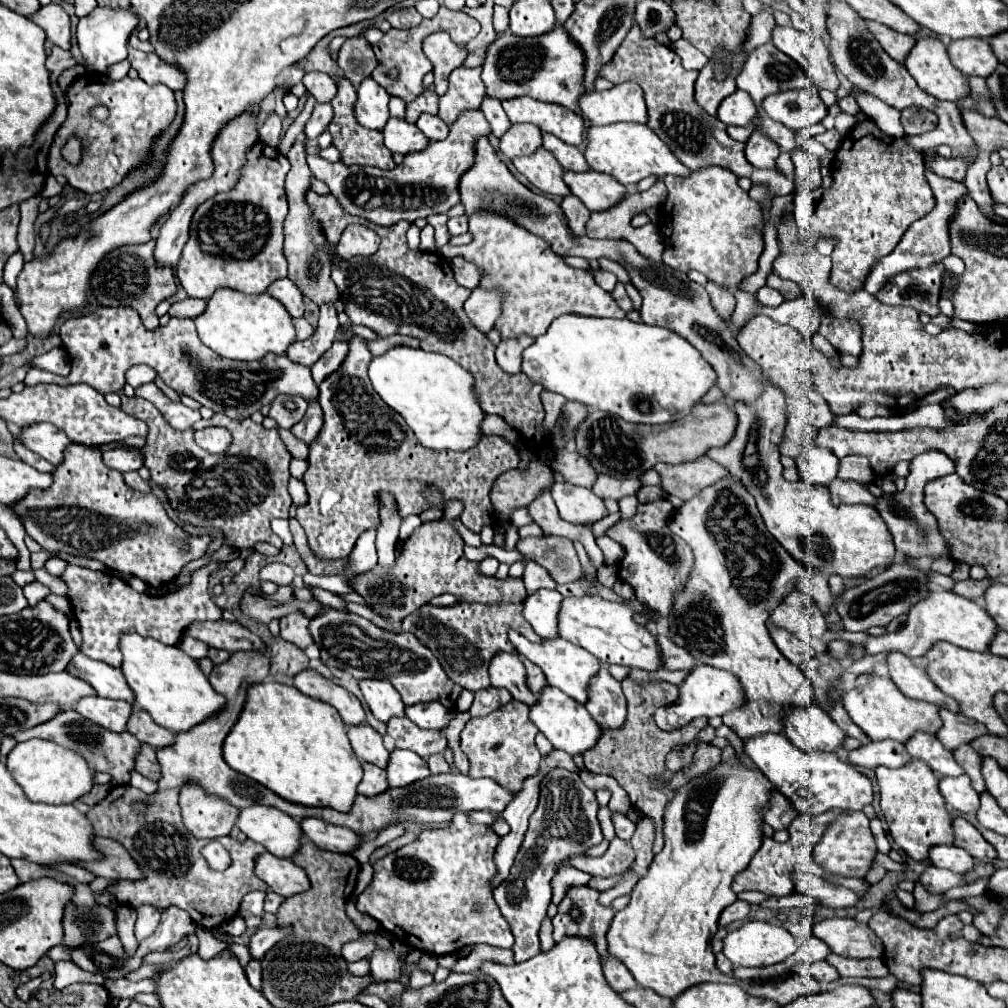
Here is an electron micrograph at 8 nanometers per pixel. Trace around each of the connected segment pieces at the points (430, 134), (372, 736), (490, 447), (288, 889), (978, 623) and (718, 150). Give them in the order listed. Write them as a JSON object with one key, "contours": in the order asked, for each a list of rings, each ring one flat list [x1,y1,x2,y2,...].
{"contours":[[[421,114,419,120,417,120,417,126,419,126,419,130,421,130,429,140,433,140,433,142,447,138,447,124,445,124,439,116]],[[369,724,349,726,347,736,361,762,371,762,379,768,387,766,389,750,383,746,383,736,373,726,369,726]],[[361,338,351,340,351,350,343,364,319,386,319,404,325,418,319,436,309,446,309,468,303,476,309,502,299,506,295,516,319,560,345,558,365,530,379,528,381,490,389,490,395,496,399,516,407,518,423,512,427,504,421,488,435,484,445,492,445,498,455,498,465,504,461,514,463,526,481,532,483,524,495,524,495,512,489,502,489,490,495,478,509,468,517,468,521,462,517,448,503,436,483,434,479,444,465,452,421,446,403,418,373,392,367,376,371,358]],[[263,852,255,858,255,876,259,876,269,886,269,890,285,898,303,892,309,886,309,878,303,868,295,866,287,858,279,858,269,852]],[[929,590,927,598,923,598,921,602,917,602,909,608,907,622,905,622,903,630,899,630,899,632,891,632,887,636,867,636,867,634,863,636,863,632,845,630,843,634,835,634,835,636,863,646,867,654,899,650,909,658,921,658,925,654,925,650,937,640,947,640,955,646,967,648,967,650,985,652,989,648,995,632,997,632,997,628,995,628,991,616,983,608,979,608,975,602,971,602,969,598,963,598,951,590]],[[633,22,613,58,599,70,599,76,611,80,613,84,631,80,643,88,649,114,647,126,671,148,675,158,689,170,697,170,703,166,723,166,737,176,751,178,751,182,771,182,771,190,775,190,775,196,791,194,795,188,793,180,783,176,779,170,759,170,751,166,745,160,743,144,729,138,725,130,727,126,721,124,717,118,707,116,707,112,699,108,693,98,693,84,697,80,697,74,697,70,689,72,683,68,681,58,675,54,673,48,659,44,655,38,643,36,637,22]]]}

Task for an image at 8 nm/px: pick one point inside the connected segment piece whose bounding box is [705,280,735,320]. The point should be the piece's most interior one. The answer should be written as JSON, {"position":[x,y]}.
{"position":[721,296]}

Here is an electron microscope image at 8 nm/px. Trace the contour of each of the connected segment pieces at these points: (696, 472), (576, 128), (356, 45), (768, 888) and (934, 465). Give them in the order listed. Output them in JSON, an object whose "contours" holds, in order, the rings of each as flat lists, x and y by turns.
{"contours":[[[701,456,681,464,659,462,655,470,661,476,661,488,681,500,695,496,699,490,703,490,703,486,711,486,711,482,727,476,727,470,721,464,713,462,709,456]],[[529,96,503,100,501,106,513,124,531,122,539,126,543,132,551,132,567,144,575,144,575,146,583,144,585,122,577,112,565,106,559,106,559,104,555,106]],[[363,36,347,38,345,44,339,50,339,60,337,62,339,62,339,68,343,70,345,78,353,86,359,86,359,82,363,82,363,78,371,76,371,72,377,66,375,52]],[[763,836,763,846,755,852,749,866,743,870,743,874,737,874,737,878,733,880,733,890,737,894,743,890,759,890,767,896,787,896,793,892,795,886,789,874,795,870,797,862,803,862,803,856,809,856,809,852,803,852,801,848,797,850,791,842,781,844,769,836]],[[927,450,923,454,919,454,917,458,911,460,911,472,907,476,907,486,901,492,895,492,893,496,881,496,875,500,875,506,879,510,879,514,883,516,883,520,887,524,897,524,897,552,919,560,919,558,939,558,939,556,951,556,951,546,945,540,945,536,939,530,937,518,933,518,933,514,925,508,923,503,924,487,931,480,955,472,955,464,951,458,947,458,947,454,939,452,939,450]]]}

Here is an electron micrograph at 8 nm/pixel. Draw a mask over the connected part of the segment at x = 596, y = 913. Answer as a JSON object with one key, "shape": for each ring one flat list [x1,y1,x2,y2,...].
{"shape":[[573,886,567,890,565,898,559,904,559,912,553,918,553,938,559,942,567,934,579,934,593,938,601,960,607,960,607,942,605,934,615,916,615,910,605,908,597,902,599,890,591,886]]}

